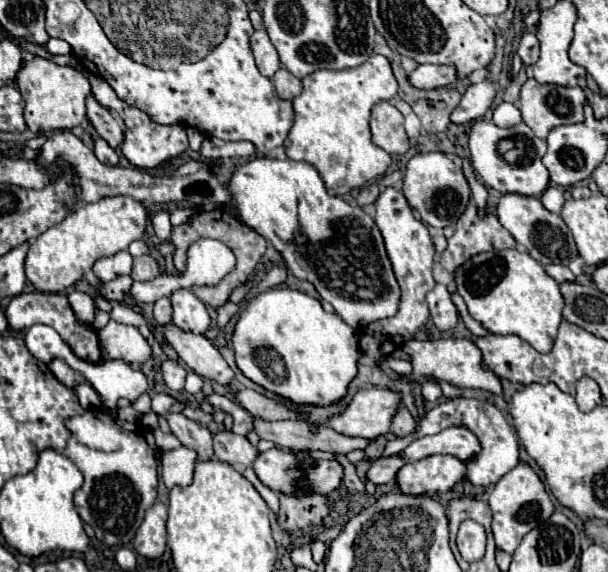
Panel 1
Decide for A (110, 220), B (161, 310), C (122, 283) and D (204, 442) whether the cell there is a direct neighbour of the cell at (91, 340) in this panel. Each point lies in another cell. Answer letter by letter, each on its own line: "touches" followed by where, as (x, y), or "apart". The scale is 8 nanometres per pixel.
A: touches (45, 291)
B: apart
C: apart
D: apart

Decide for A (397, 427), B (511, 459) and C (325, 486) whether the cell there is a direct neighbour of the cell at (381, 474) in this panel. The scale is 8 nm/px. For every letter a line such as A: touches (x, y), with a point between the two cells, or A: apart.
A: apart
B: touches (390, 455)
C: apart

